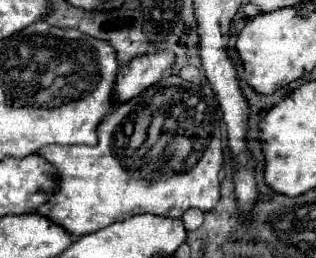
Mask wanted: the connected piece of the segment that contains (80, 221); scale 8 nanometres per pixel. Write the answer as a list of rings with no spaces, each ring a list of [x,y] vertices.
[[[178,75],[164,77],[134,99],[120,103],[108,115],[108,121],[100,123],[98,145],[48,145],[40,149],[38,155],[56,165],[58,189],[36,213],[52,219],[70,235],[80,237],[138,213],[182,217],[190,207],[210,211],[220,199],[220,173],[224,165],[220,125],[222,115],[210,85],[192,85]]]

